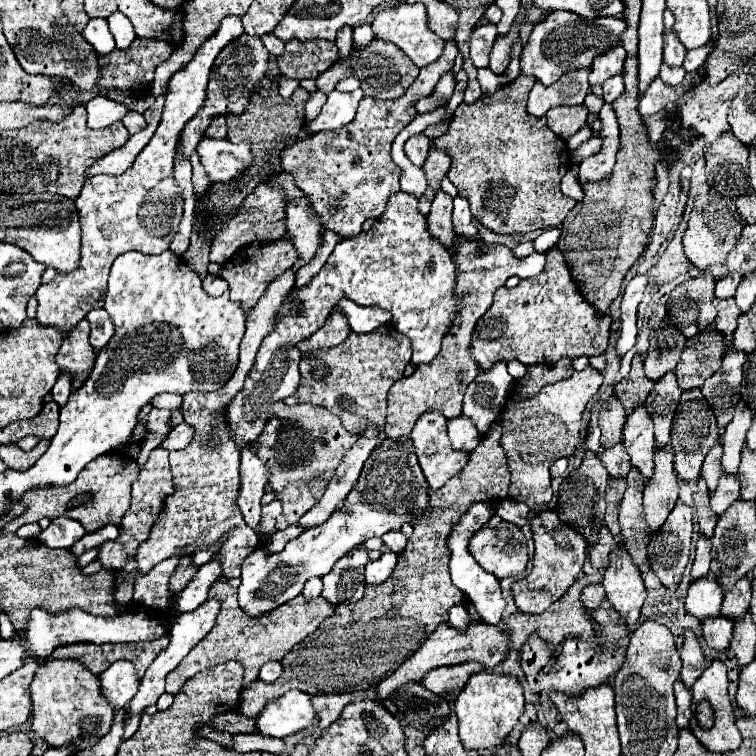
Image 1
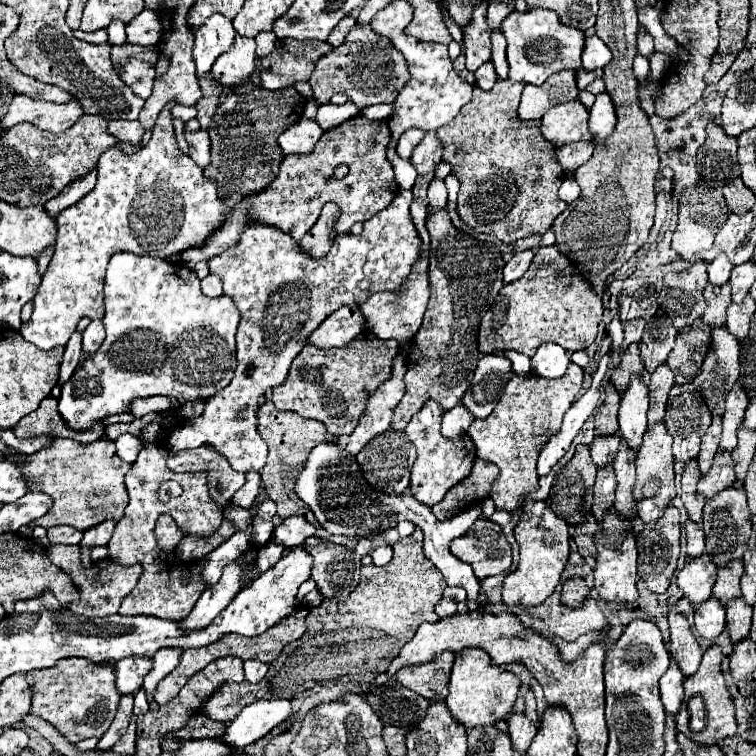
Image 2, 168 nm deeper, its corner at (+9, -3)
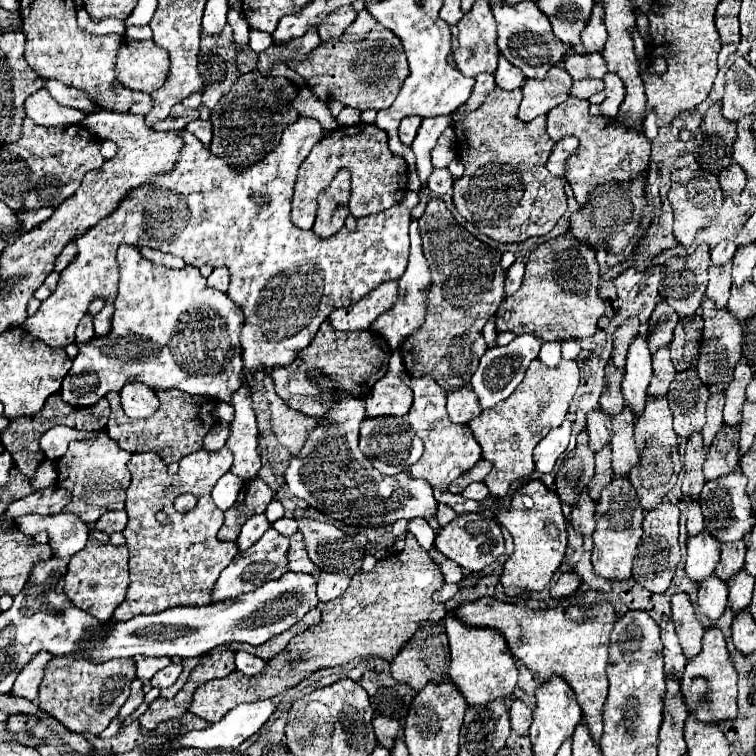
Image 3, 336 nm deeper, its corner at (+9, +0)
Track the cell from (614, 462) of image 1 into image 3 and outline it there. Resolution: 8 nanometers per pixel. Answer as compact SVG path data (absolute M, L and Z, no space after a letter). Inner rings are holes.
M600 408L592 410L588 414L588 444L594 452L598 452L600 448L604 448L606 444L610 444L610 436L612 436L612 416L606 416L606 412L602 412Z

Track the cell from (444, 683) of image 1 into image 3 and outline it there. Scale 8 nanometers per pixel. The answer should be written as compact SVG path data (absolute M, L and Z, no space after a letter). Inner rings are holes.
M424 624L412 640L406 642L406 646L392 658L390 672L396 680L408 684L414 690L424 688L428 682L440 682L448 678L448 664L450 664L450 650L448 650L448 638L442 624Z

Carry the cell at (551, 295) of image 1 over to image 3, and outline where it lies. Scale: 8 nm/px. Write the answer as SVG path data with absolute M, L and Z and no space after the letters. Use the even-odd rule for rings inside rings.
M570 232L536 246L528 256L520 290L504 298L496 312L498 332L530 332L544 342L594 336L596 322L606 310L604 300L598 296L598 280L596 252L580 240L574 240Z

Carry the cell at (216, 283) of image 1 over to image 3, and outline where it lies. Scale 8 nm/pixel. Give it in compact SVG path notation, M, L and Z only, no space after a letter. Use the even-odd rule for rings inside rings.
M226 266L216 268L216 270L208 276L208 284L210 284L212 288L218 288L218 290L226 292L226 290L228 290L228 284L230 284L230 272L228 272L228 268L226 268Z

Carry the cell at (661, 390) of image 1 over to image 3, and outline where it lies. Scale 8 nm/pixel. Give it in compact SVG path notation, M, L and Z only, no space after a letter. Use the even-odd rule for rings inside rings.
M660 348L654 356L652 356L652 366L654 366L654 376L650 380L648 386L648 394L650 396L662 396L668 392L670 382L676 376L676 370L670 362L670 348Z

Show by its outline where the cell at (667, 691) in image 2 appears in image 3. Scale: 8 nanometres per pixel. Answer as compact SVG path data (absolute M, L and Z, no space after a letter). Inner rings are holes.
M672 620L666 622L666 628L660 632L660 638L664 642L664 650L662 650L664 652L664 672L668 676L672 676L672 674L682 676L684 666L686 666L686 656L682 654L682 648L678 644Z

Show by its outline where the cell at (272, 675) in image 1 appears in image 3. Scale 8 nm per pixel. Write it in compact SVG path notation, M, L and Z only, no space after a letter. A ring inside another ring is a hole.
M236 652L236 670L244 672L246 676L254 676L258 674L262 668L264 668L264 660L254 656L254 654L248 654L248 652Z

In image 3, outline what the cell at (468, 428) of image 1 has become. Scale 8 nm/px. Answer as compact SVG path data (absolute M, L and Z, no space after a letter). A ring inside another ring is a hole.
M470 386L448 392L448 414L454 424L466 424L474 416L482 412L478 396L474 396L474 390Z

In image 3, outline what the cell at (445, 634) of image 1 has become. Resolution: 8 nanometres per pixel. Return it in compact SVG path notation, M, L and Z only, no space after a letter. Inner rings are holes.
M480 598L474 602L466 602L456 608L456 616L470 624L482 628L494 628L504 634L508 642L510 654L520 658L528 670L540 678L548 678L550 674L560 674L576 692L578 704L582 706L584 720L596 742L602 736L602 708L608 696L608 638L616 622L616 610L608 600L600 600L598 606L586 610L582 620L572 620L566 616L566 608L570 600L562 600L560 606L534 610L528 606L506 604L496 598Z

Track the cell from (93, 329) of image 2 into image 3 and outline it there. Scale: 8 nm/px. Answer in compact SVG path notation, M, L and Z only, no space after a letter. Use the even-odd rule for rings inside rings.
M106 302L104 308L94 316L94 330L96 330L96 336L106 336L106 334L110 332L112 314L114 314L114 304L112 304L112 302Z

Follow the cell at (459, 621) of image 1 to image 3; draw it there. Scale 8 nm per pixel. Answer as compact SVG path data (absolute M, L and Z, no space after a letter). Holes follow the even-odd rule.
M444 584L436 594L434 594L434 602L448 602L454 598L454 594L458 592L458 584Z

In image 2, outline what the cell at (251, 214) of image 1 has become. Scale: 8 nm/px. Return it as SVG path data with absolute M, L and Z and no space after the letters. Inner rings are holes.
M362 113L348 119L342 127L322 133L310 155L288 155L282 161L276 179L266 189L242 199L242 203L238 203L230 211L222 227L214 231L214 235L202 247L192 247L190 251L184 251L182 265L192 269L198 261L208 261L214 255L220 255L222 251L238 243L246 227L258 223L278 227L280 231L292 235L298 241L316 223L322 205L328 201L334 201L340 207L340 219L336 223L336 231L340 235L350 233L356 221L362 223L368 221L372 215L384 209L398 193L394 171L390 167L390 161L386 159L388 141L390 141L388 119L370 121ZM340 163L346 163L350 167L344 179L334 177L334 169Z

